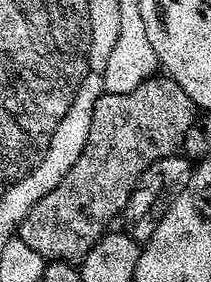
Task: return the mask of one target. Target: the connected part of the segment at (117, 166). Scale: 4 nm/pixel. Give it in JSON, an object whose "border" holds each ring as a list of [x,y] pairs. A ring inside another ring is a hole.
{"border":[[[154,75],[127,95],[102,92],[91,111],[89,138],[79,159],[75,159],[71,171],[63,175],[61,182],[51,191],[47,191],[47,195],[43,195],[43,199],[39,199],[39,203],[35,203],[31,211],[27,211],[16,236],[27,243],[31,251],[39,251],[46,262],[80,263],[87,251],[91,251],[93,244],[112,226],[109,224],[124,214],[143,171],[147,171],[147,167],[151,167],[151,163],[155,163],[160,157],[174,156],[181,149],[187,131],[193,126],[194,116],[193,100],[168,75]]]}

